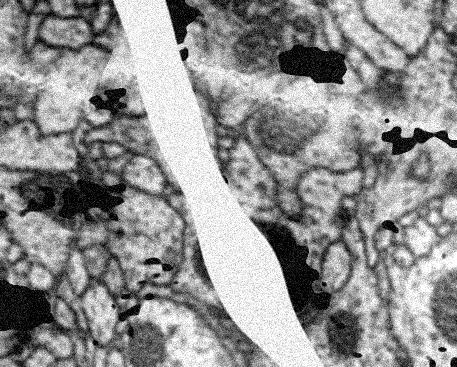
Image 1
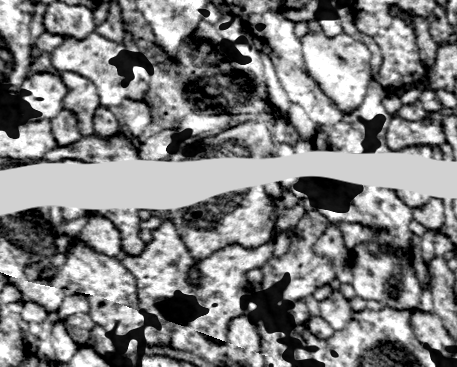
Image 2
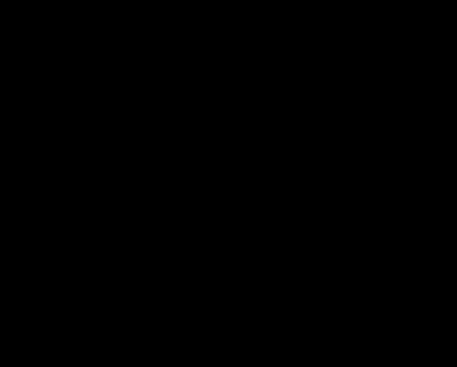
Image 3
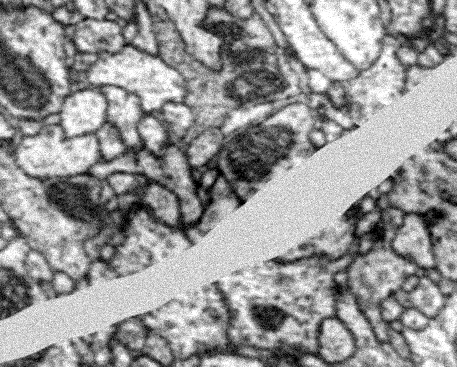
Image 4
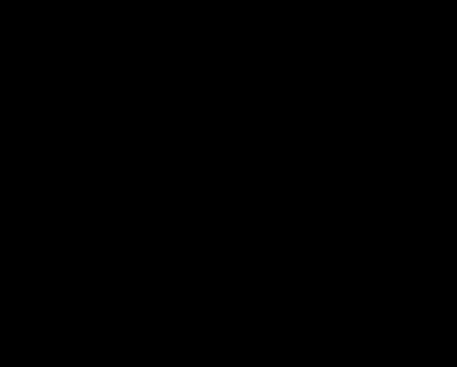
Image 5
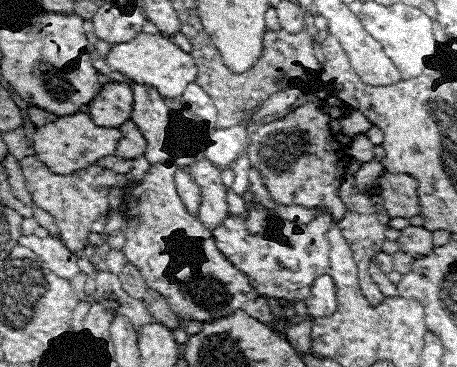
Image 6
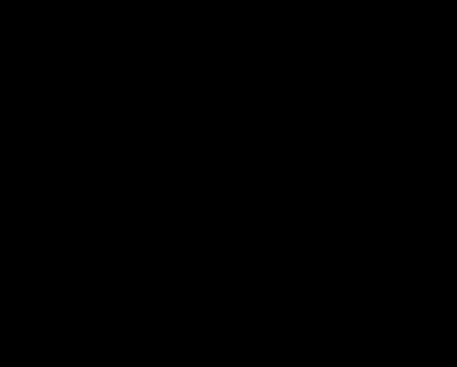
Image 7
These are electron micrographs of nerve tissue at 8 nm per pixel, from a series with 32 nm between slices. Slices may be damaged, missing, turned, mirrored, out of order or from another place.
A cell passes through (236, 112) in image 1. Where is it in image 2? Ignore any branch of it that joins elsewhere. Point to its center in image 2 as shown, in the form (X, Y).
(160, 147)

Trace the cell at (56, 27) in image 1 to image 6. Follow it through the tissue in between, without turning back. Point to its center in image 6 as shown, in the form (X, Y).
(115, 23)

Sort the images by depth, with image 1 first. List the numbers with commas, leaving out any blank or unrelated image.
1, 2, 4, 6

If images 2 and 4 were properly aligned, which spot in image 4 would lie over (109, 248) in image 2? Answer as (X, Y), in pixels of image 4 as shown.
(168, 218)

